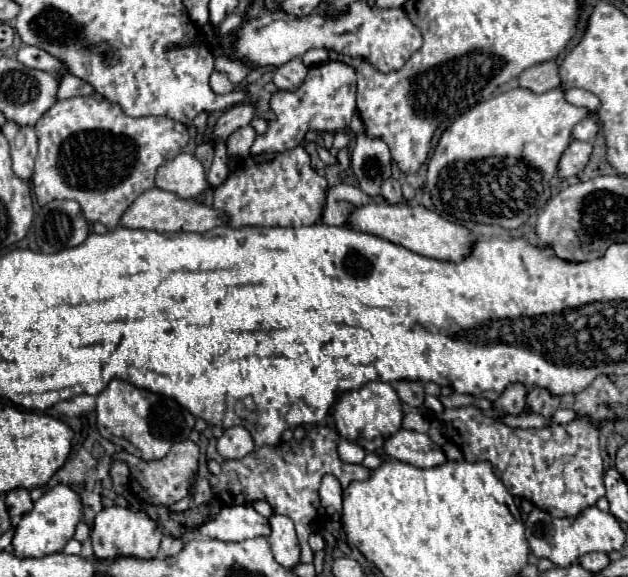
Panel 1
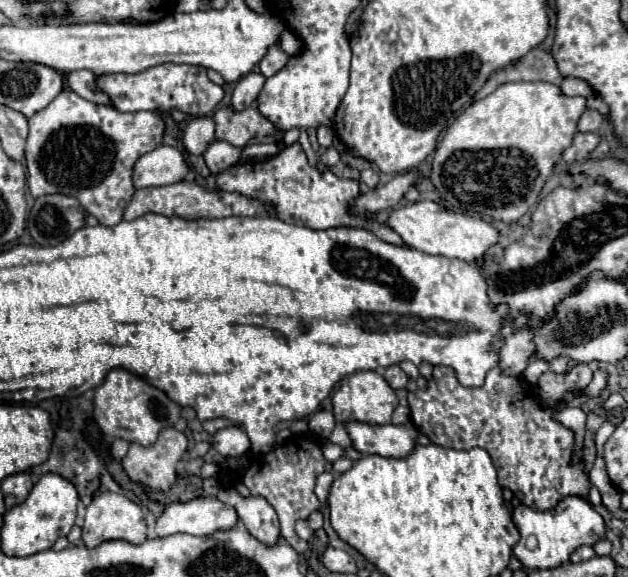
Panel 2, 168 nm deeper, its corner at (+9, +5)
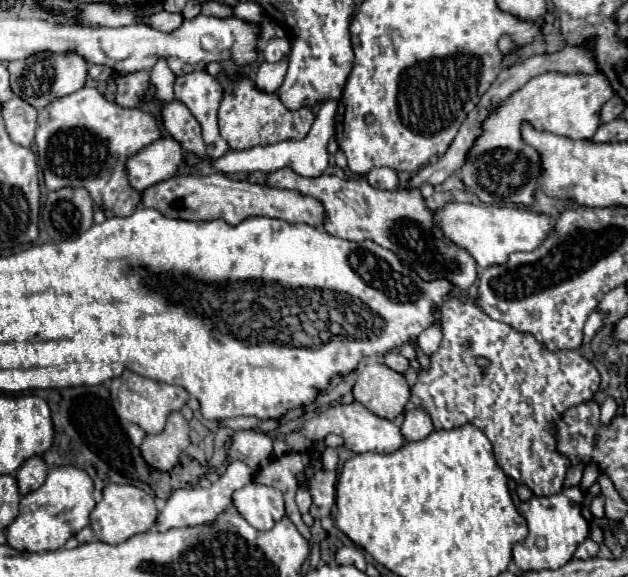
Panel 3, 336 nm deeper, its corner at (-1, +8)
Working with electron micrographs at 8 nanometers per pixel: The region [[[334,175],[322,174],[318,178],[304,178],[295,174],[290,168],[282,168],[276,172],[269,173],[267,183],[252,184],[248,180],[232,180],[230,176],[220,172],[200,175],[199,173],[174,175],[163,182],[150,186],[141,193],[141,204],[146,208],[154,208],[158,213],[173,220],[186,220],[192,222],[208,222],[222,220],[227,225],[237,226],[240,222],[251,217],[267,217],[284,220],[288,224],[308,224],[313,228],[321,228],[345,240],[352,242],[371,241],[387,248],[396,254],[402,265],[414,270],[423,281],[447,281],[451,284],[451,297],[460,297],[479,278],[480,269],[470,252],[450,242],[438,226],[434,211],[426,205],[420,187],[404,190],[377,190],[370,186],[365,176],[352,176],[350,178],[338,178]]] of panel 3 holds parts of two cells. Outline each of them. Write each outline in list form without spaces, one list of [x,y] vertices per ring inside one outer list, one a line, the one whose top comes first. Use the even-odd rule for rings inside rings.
[[[282,168],[281,170],[276,170],[276,172],[269,173],[266,184],[274,188],[296,190],[296,192],[300,192],[305,196],[317,198],[325,208],[326,221],[323,230],[328,234],[351,240],[354,243],[371,241],[378,244],[378,246],[382,246],[382,248],[387,248],[391,253],[396,254],[402,265],[414,270],[414,273],[418,274],[418,277],[422,278],[423,281],[431,282],[441,279],[449,282],[451,284],[451,297],[460,297],[463,292],[476,282],[480,273],[478,264],[473,256],[470,255],[470,252],[446,238],[441,226],[438,226],[435,220],[434,211],[426,205],[425,196],[423,196],[420,187],[409,188],[408,186],[407,189],[390,192],[374,189],[366,181],[365,176],[348,175],[350,178],[338,178],[338,175],[338,173],[334,175],[324,173],[318,178],[304,178],[299,174],[295,174],[290,168]]]
[[[220,172],[212,174],[200,175],[199,173],[174,175],[163,182],[150,186],[141,193],[141,204],[146,208],[154,208],[158,213],[166,218],[173,220],[186,220],[192,222],[208,222],[214,220],[222,220],[227,225],[237,226],[240,222],[251,217],[267,217],[284,220],[288,224],[308,224],[313,228],[323,229],[326,221],[325,208],[322,202],[312,196],[305,196],[296,192],[296,190],[288,190],[285,188],[274,188],[265,184],[252,184],[248,180],[232,180],[230,176]]]

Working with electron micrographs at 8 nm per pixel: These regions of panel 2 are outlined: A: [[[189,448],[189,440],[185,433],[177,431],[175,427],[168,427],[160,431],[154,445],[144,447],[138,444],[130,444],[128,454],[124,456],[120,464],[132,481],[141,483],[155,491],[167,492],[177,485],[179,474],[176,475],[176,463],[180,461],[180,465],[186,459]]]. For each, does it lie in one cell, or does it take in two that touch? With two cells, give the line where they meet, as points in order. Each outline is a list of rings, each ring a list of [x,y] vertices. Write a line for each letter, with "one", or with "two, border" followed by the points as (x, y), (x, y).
A: one

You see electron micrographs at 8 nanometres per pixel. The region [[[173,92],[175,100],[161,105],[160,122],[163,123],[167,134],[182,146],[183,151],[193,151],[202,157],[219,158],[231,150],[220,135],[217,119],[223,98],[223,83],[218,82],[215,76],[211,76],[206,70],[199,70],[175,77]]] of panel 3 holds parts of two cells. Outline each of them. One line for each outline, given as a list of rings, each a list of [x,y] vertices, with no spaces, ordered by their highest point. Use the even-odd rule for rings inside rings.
[[[206,70],[175,77],[174,97],[185,104],[202,128],[202,140],[208,158],[219,158],[228,150],[228,143],[220,135],[217,112],[223,98],[223,83]]]
[[[175,99],[163,103],[161,108],[160,122],[163,123],[167,134],[182,146],[183,151],[193,151],[194,154],[205,157],[207,152],[202,140],[202,128],[188,107]]]

